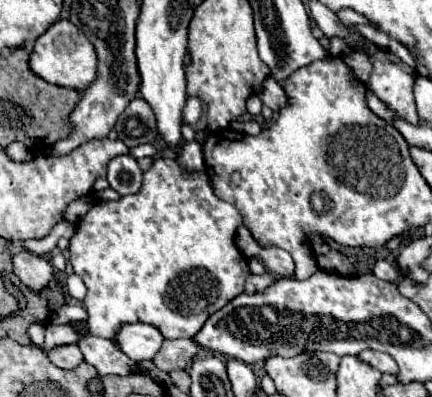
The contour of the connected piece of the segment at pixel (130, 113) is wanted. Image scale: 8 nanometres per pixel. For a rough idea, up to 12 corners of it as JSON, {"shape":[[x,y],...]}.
{"shape":[[133,98],[115,130],[129,148],[157,138],[155,114]]}

